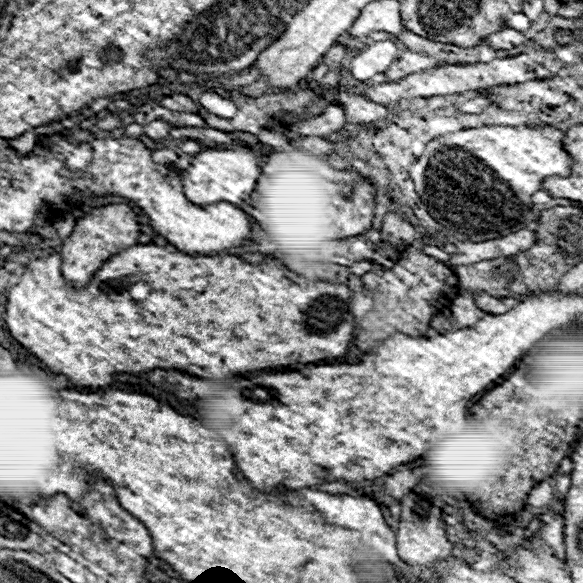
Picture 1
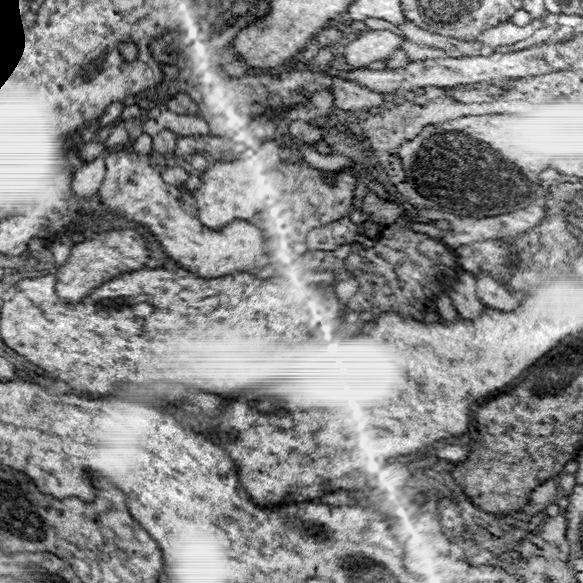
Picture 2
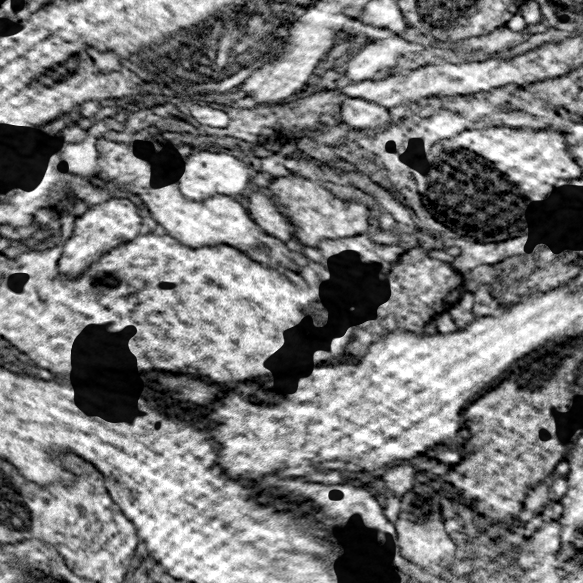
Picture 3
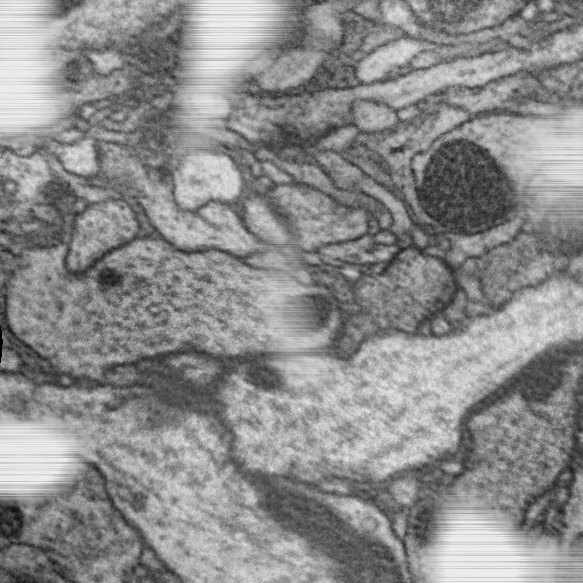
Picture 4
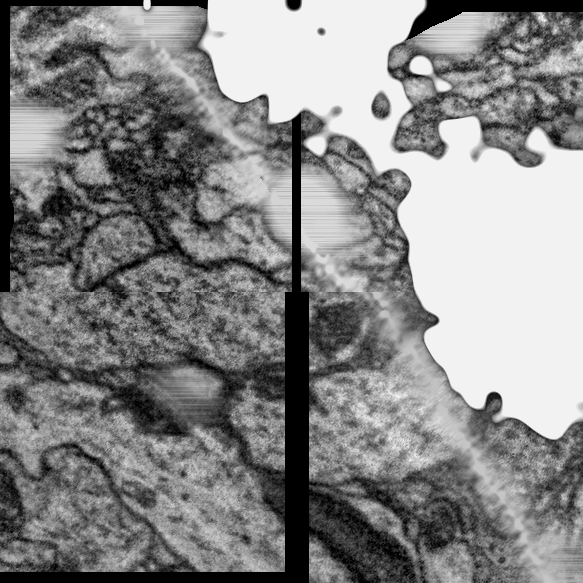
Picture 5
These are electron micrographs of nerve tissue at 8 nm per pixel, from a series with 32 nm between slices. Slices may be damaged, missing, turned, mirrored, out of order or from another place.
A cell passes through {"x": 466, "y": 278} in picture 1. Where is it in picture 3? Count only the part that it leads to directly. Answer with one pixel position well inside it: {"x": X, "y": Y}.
{"x": 482, "y": 274}

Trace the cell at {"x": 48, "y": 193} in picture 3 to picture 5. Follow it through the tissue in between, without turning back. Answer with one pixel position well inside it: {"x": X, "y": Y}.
{"x": 38, "y": 184}

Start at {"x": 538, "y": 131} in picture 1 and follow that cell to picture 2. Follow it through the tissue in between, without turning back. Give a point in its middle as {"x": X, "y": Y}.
{"x": 480, "y": 161}

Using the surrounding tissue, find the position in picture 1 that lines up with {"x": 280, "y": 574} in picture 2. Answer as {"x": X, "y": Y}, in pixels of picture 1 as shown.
{"x": 280, "y": 556}

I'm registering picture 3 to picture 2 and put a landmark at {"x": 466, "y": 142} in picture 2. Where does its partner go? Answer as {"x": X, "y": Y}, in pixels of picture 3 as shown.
{"x": 473, "y": 161}

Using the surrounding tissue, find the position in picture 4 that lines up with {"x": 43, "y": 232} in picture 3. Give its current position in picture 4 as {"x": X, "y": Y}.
{"x": 46, "y": 229}

